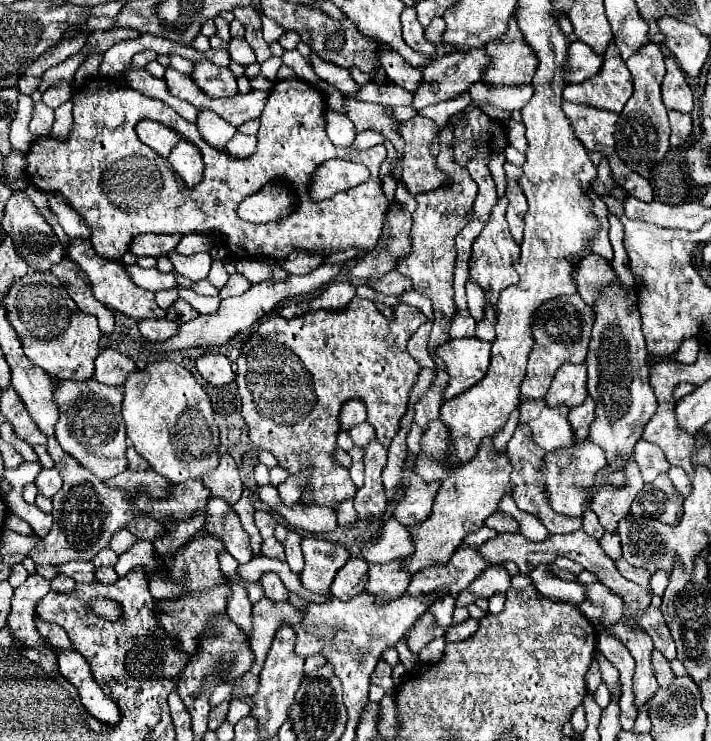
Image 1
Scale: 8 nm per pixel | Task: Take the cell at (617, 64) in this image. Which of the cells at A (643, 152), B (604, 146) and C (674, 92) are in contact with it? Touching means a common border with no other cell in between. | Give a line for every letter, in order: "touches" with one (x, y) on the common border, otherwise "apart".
A: touches (632, 83)
B: touches (591, 105)
C: apart

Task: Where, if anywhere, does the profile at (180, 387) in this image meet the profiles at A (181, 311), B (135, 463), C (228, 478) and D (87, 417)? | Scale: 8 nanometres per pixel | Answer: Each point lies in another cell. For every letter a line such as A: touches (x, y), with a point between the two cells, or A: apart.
A: apart
B: touches (139, 453)
C: touches (213, 469)
D: touches (121, 415)

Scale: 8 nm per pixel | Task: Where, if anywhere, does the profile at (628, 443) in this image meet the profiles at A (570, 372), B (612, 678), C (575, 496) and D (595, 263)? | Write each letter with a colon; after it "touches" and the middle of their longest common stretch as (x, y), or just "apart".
A: touches (586, 380)
B: apart
C: touches (601, 448)
D: touches (601, 291)

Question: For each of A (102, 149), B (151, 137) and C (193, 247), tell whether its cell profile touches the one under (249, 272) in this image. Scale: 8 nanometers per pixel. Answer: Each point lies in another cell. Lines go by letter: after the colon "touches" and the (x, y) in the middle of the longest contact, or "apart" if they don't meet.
A: touches (252, 258)
B: apart
C: apart

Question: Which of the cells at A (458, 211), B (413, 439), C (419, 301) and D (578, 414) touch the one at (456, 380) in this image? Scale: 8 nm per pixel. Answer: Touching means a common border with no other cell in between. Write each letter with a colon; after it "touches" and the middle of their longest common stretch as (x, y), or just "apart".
A: touches (440, 357)
B: apart
C: apart
D: apart

